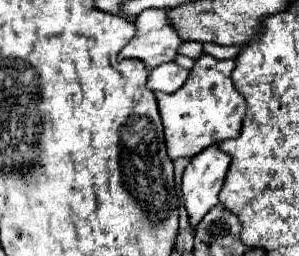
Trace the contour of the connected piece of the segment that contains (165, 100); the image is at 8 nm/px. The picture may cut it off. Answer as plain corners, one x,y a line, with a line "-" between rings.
204,53
200,59
196,59
190,77
182,89
178,89
172,95
156,93
170,159
194,157
214,143
234,139
240,135
242,119
246,113
246,101
232,85
230,79
232,71
234,71
232,59
220,61

